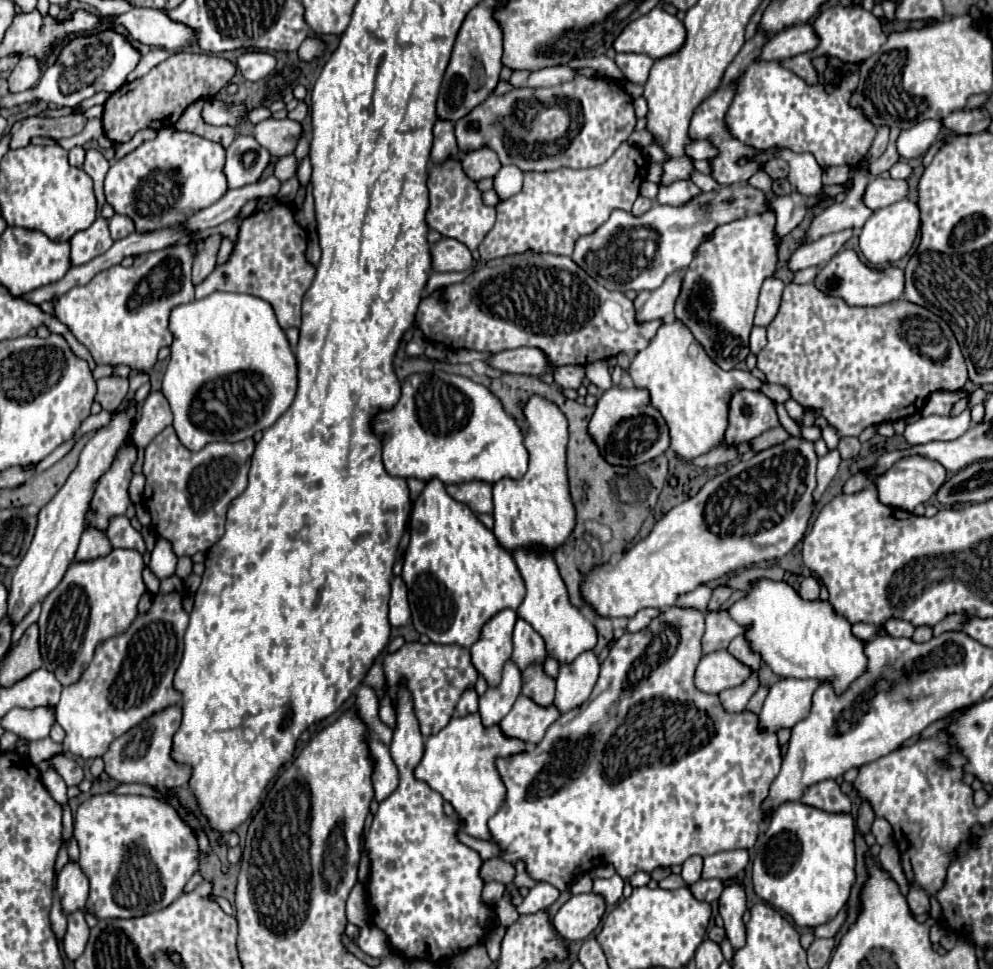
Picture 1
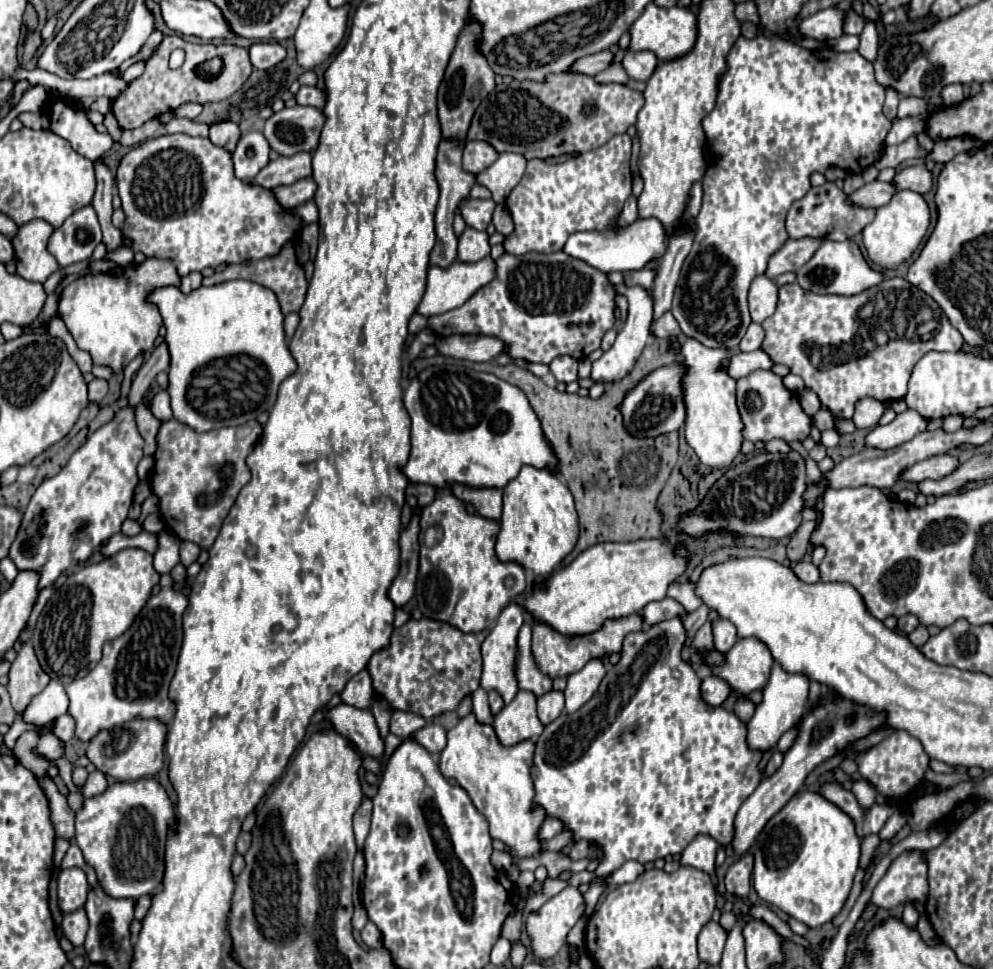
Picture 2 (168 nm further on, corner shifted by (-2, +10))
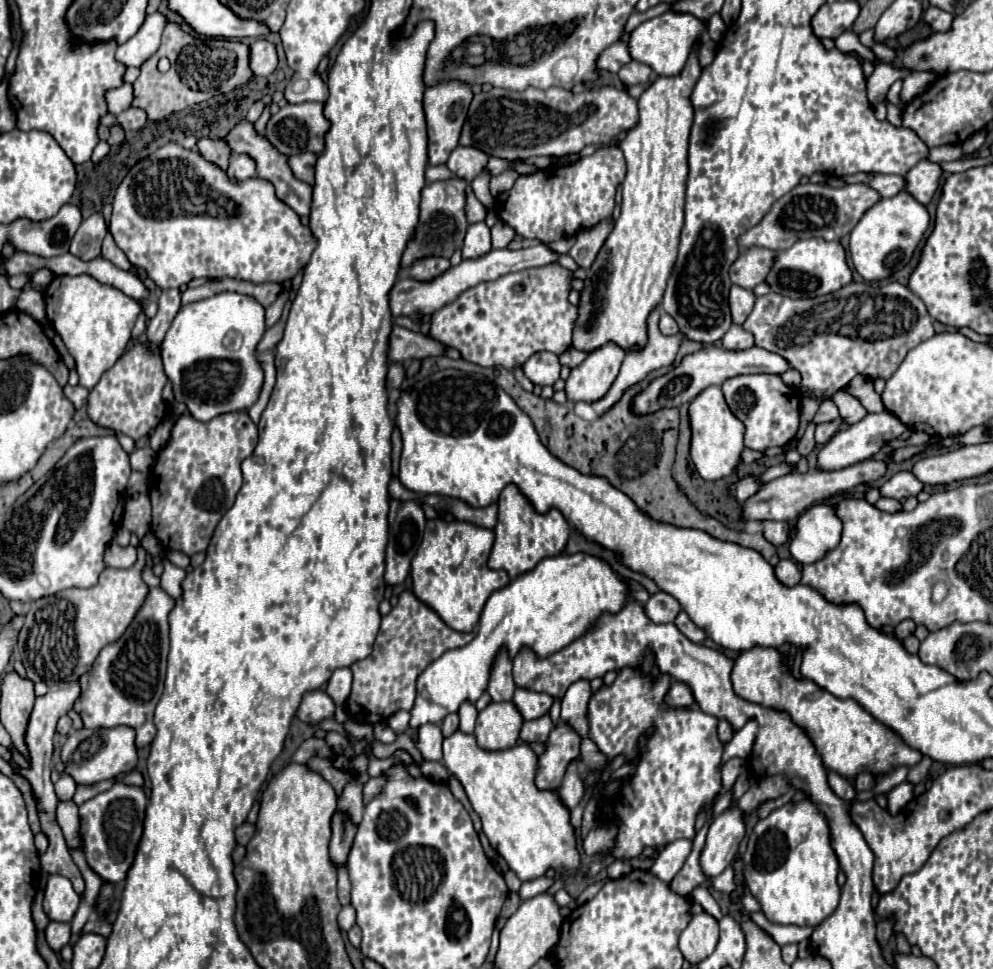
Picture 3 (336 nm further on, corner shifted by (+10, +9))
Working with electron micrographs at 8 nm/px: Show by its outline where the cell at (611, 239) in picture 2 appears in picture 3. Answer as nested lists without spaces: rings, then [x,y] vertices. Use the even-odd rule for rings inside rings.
[[[534,244],[528,248],[520,248],[520,250],[502,248],[502,250],[490,250],[488,254],[480,256],[476,260],[462,260],[460,266],[450,268],[440,278],[436,278],[436,282],[428,282],[428,286],[420,286],[420,282],[412,282],[412,278],[402,278],[402,280],[396,280],[396,284],[392,286],[392,290],[388,294],[390,312],[394,318],[396,316],[412,318],[416,312],[426,316],[426,314],[440,310],[448,302],[456,300],[464,290],[468,290],[468,286],[476,286],[476,282],[496,280],[508,272],[516,272],[516,270],[524,270],[524,268],[532,268],[532,266],[546,266],[546,264],[552,264],[556,258],[558,258],[558,254],[554,254],[544,244]]]

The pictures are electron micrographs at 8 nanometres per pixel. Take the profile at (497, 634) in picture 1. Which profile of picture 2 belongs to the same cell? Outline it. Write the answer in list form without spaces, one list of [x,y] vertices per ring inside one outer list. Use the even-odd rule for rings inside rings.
[[[512,601],[512,603],[508,603],[508,605],[502,609],[502,613],[500,613],[496,625],[492,627],[490,635],[488,635],[488,637],[484,639],[484,643],[482,643],[484,671],[482,671],[482,681],[480,681],[480,685],[482,685],[486,691],[496,689],[498,693],[502,693],[502,697],[504,697],[506,703],[510,703],[510,701],[514,699],[516,691],[518,691],[516,677],[514,677],[514,669],[512,669],[512,661],[514,661],[514,657],[516,657],[516,635],[518,635],[518,629],[520,629],[522,623],[524,623],[524,611],[522,611],[522,607],[520,607],[516,601]]]

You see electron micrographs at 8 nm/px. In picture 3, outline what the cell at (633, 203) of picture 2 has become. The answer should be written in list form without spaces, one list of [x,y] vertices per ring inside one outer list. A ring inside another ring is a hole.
[[[604,220],[588,230],[582,230],[578,236],[576,236],[576,242],[574,246],[570,248],[570,256],[574,258],[574,262],[578,264],[578,268],[586,270],[588,266],[592,266],[598,250],[602,248],[604,244],[604,238],[610,234],[612,230],[612,222],[610,220]]]

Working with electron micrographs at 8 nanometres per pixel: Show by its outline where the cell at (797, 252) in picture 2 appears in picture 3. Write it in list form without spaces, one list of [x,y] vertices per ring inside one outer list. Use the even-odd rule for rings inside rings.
[[[744,250],[730,266],[728,274],[732,284],[752,290],[756,284],[764,282],[768,270],[772,268],[772,250]]]

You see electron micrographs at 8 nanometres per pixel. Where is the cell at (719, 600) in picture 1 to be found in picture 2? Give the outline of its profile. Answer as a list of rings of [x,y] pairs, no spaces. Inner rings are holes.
[[[702,603],[694,613],[688,613],[688,617],[684,619],[684,627],[686,627],[686,633],[688,633],[688,641],[686,641],[684,649],[692,643],[696,631],[698,631],[706,621],[708,621],[708,615],[710,615],[710,609],[708,609],[704,603]]]

